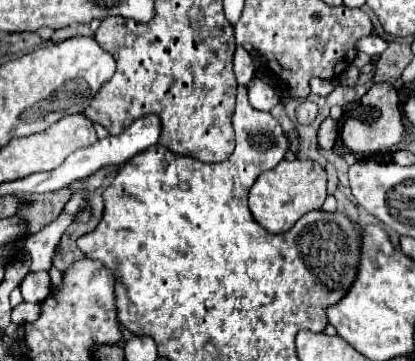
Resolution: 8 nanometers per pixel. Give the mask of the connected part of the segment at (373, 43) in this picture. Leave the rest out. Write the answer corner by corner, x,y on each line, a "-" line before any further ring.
367,35
367,37
359,39
357,49
363,51
363,53
367,53
367,55
371,55
375,59
375,57
379,57
387,49
387,41
381,39
379,35

